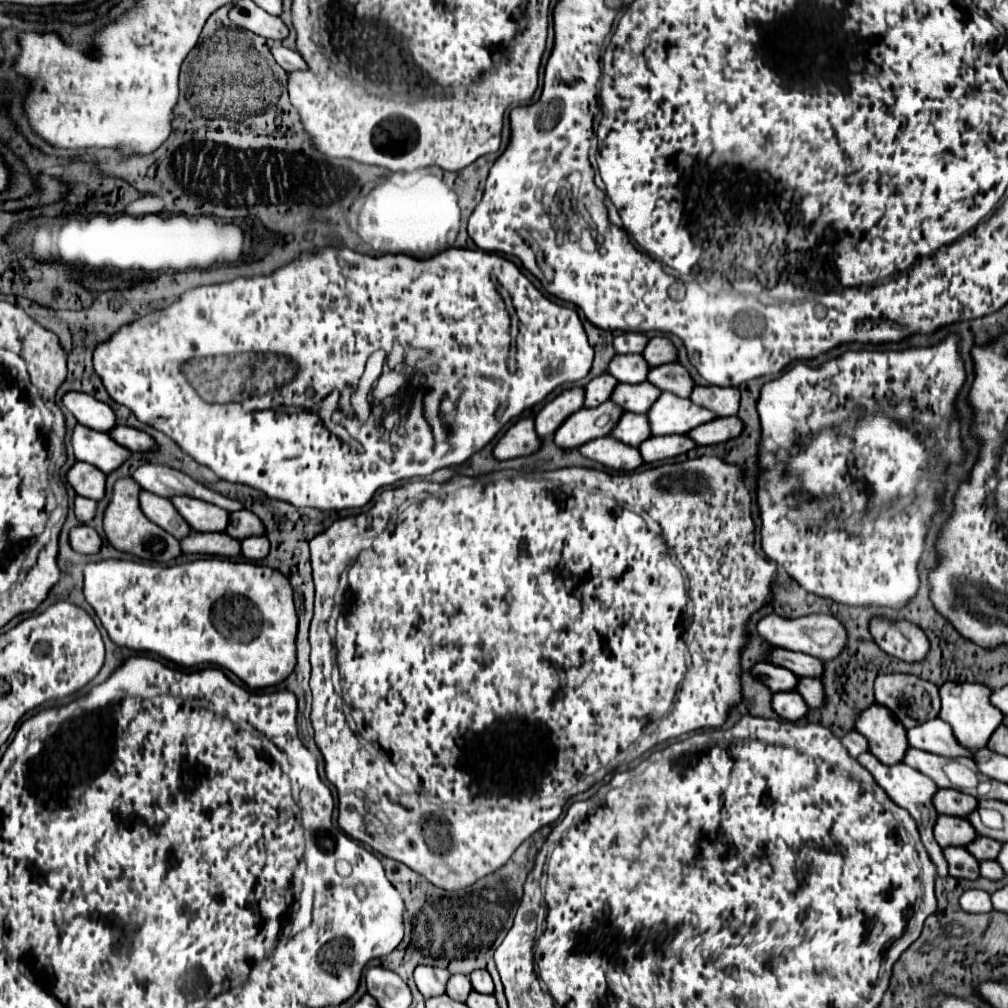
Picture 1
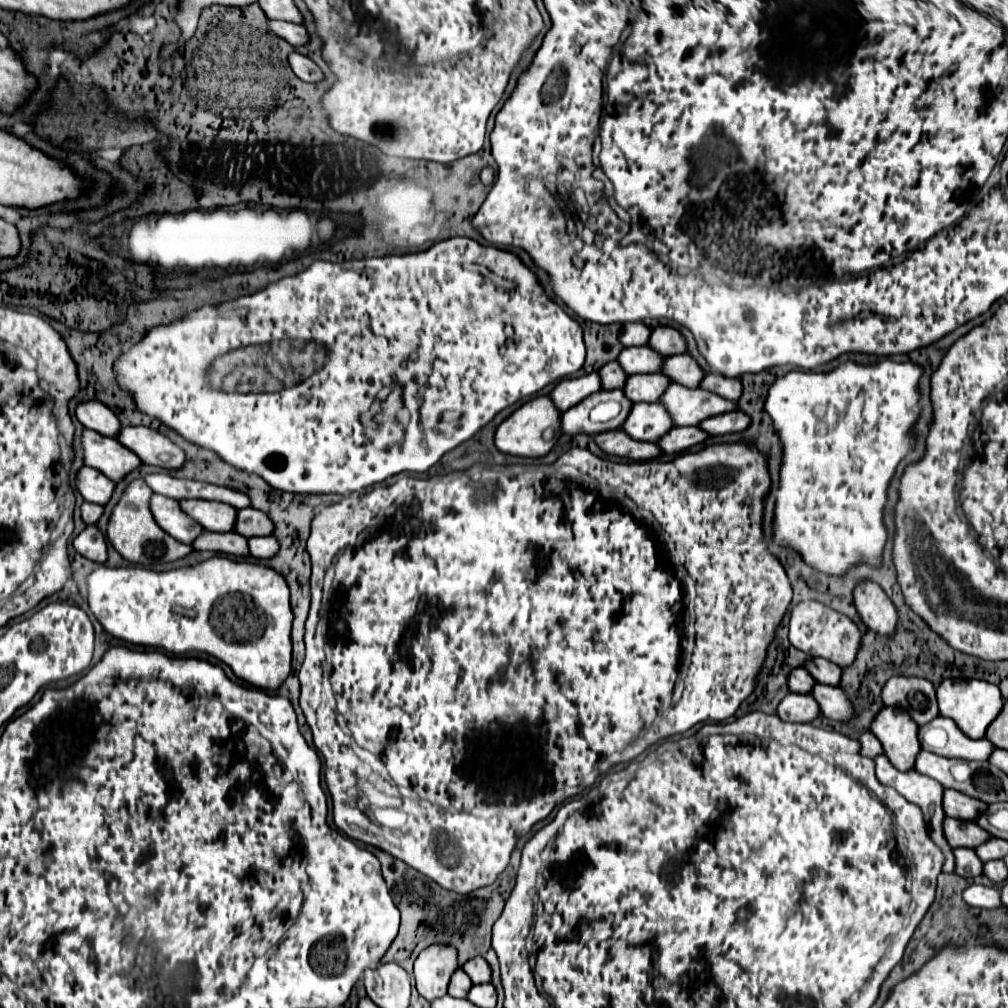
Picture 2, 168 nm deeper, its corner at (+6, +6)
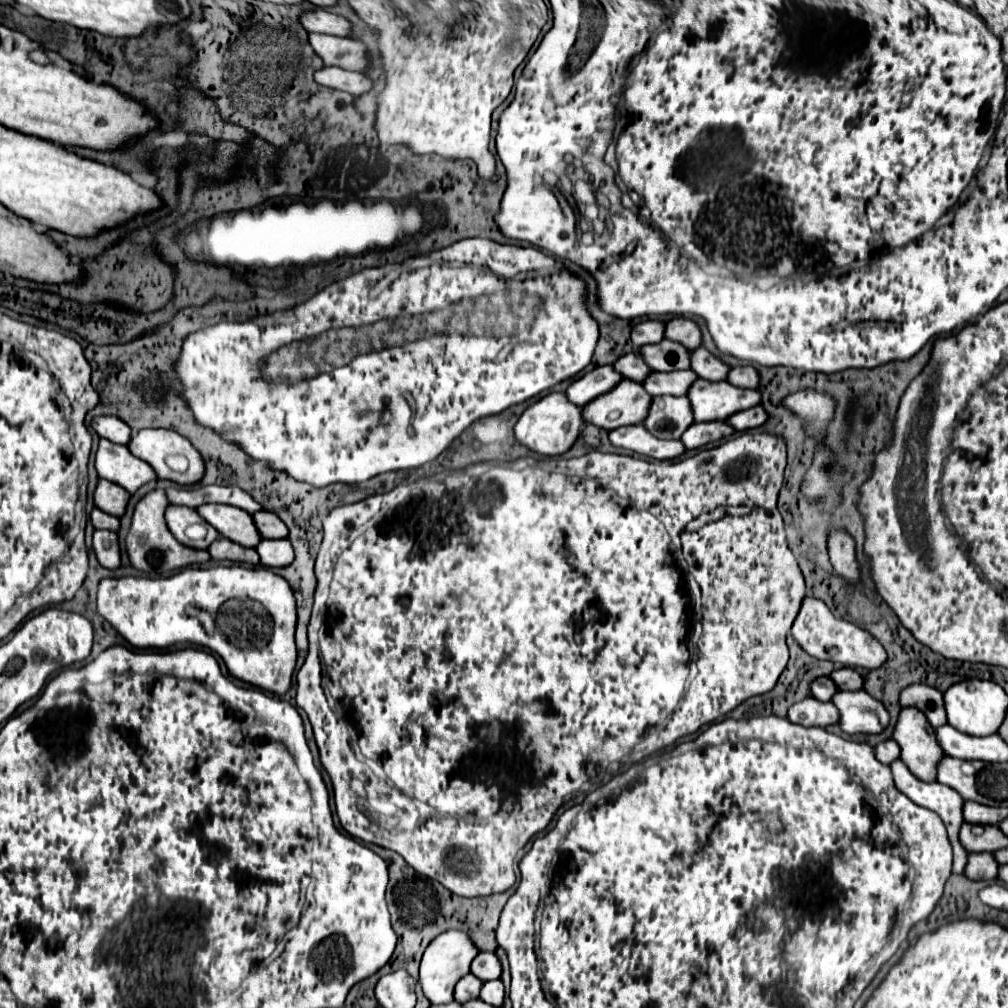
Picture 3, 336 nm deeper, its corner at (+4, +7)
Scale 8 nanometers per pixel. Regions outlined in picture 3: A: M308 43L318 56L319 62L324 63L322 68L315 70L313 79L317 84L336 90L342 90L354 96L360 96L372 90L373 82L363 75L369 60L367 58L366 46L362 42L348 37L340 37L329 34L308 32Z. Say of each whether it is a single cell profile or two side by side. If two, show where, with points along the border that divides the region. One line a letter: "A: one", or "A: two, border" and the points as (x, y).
A: two, border (324, 65), (336, 65), (345, 69), (362, 72)

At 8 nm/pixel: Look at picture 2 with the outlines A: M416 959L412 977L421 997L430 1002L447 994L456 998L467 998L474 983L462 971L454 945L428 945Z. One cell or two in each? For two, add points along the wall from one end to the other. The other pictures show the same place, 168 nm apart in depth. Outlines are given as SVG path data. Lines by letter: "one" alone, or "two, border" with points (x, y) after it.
A: two, border (460, 968), (450, 977), (447, 986), (448, 993)

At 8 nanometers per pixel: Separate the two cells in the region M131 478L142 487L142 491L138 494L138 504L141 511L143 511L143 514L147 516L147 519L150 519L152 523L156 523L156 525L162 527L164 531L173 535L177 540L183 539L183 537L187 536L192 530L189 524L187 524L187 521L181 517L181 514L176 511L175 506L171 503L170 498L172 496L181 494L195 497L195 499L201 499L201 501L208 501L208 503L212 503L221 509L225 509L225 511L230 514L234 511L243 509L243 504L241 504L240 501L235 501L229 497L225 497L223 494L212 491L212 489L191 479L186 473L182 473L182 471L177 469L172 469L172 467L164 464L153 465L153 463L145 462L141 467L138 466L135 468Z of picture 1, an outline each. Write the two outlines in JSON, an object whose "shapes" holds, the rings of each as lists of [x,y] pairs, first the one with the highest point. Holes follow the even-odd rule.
{"shapes":[[[[145,462],[141,467],[135,468],[131,478],[142,487],[142,490],[161,497],[171,498],[180,494],[187,495],[201,499],[201,501],[208,501],[208,503],[225,509],[230,514],[243,509],[243,504],[240,501],[212,491],[212,489],[191,479],[186,473],[164,464],[153,465],[153,463]]],[[[142,490],[138,494],[138,504],[147,519],[162,527],[164,531],[173,535],[175,539],[181,540],[192,531],[187,521],[176,511],[170,498]]]]}

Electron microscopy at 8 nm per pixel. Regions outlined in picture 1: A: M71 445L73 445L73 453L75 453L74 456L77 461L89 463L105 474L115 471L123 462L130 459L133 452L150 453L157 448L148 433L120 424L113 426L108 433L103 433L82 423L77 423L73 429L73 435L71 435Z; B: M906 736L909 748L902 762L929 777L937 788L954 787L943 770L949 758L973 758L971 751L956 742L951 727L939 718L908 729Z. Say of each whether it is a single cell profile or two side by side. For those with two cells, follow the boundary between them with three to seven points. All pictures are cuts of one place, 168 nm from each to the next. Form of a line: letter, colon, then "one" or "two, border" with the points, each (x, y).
A: two, border (108, 433), (119, 444), (132, 452)
B: two, border (909, 747), (913, 746), (929, 752), (935, 752), (948, 758)

